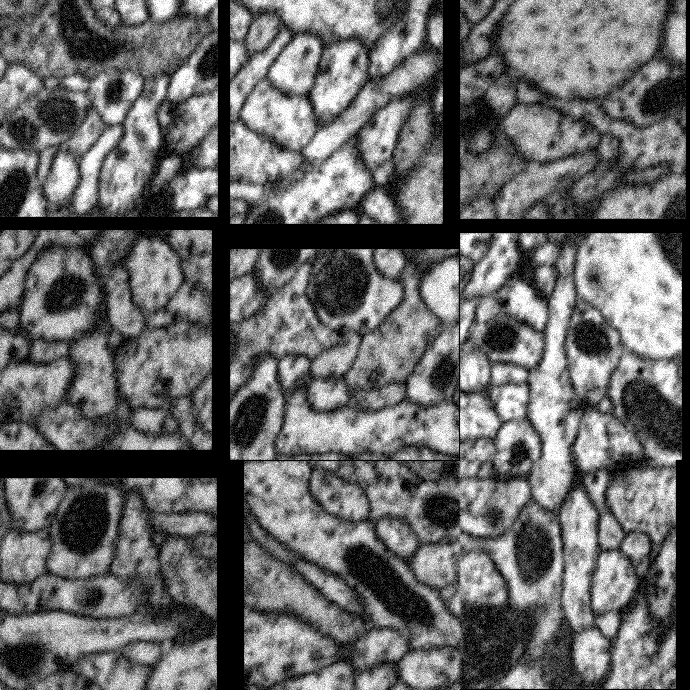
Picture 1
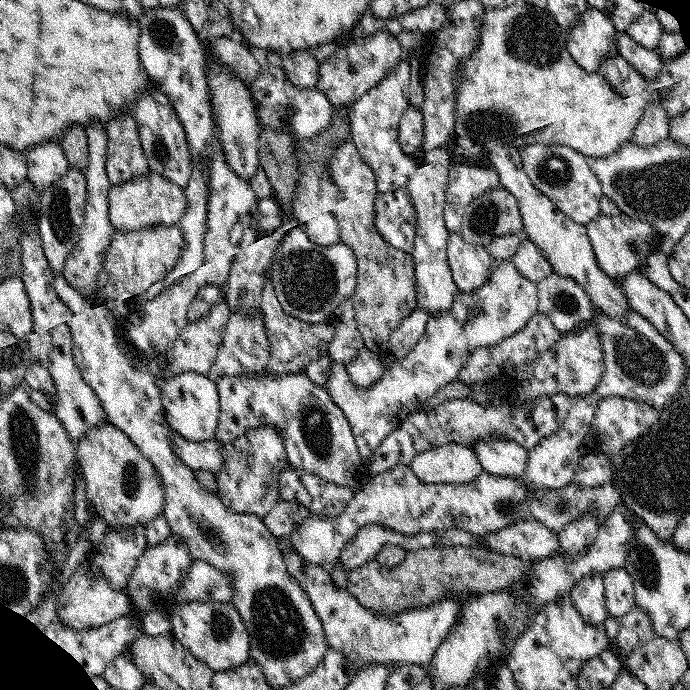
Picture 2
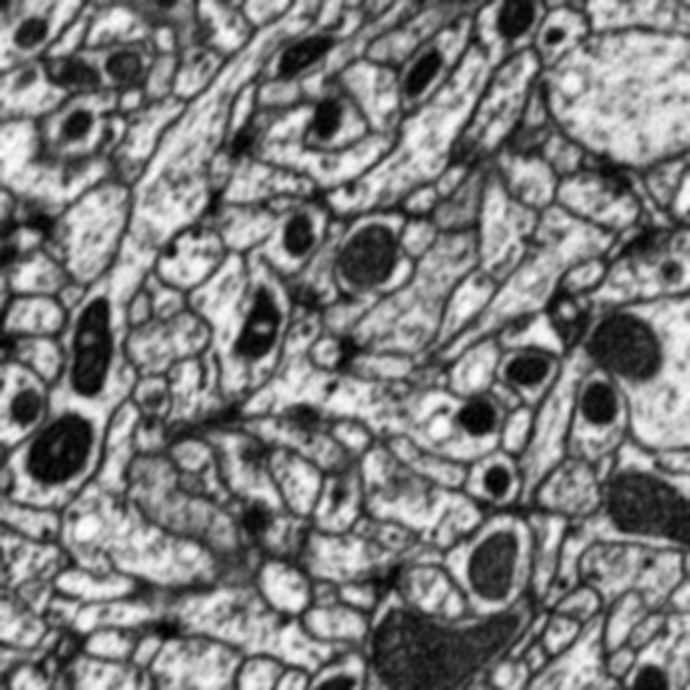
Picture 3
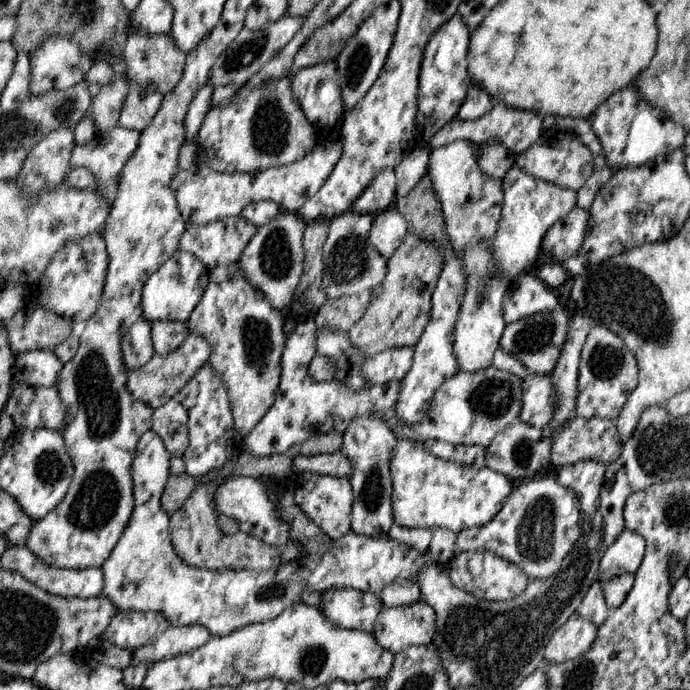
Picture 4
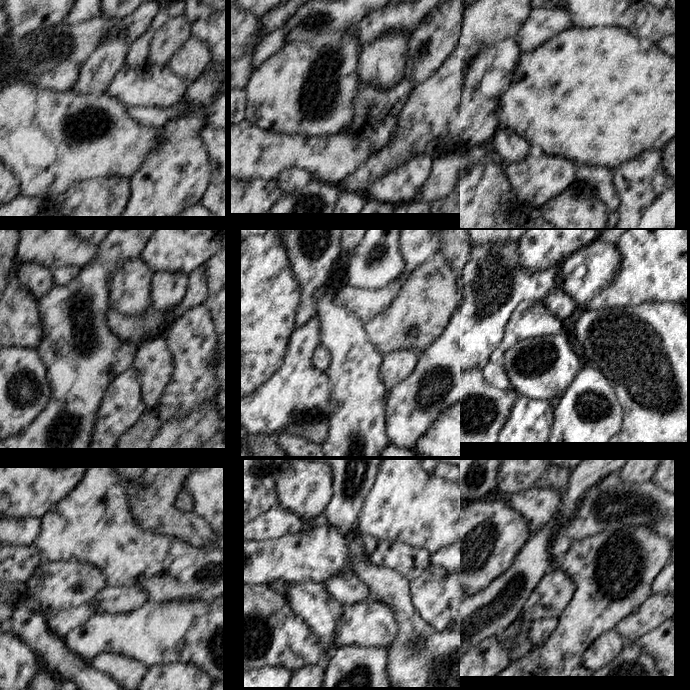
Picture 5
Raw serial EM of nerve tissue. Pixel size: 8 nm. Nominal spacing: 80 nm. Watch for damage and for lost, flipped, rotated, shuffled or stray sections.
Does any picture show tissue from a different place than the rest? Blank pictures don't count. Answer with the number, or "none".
none

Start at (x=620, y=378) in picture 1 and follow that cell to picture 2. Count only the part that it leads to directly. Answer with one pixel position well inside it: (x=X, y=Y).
(x=670, y=185)

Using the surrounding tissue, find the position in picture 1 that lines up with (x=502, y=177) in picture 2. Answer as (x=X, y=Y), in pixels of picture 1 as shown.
(x=549, y=316)

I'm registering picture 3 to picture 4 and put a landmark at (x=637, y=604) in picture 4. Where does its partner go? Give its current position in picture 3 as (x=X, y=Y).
(x=575, y=653)

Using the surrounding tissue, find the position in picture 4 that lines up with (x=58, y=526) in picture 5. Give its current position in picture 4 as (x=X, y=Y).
(x=112, y=577)

